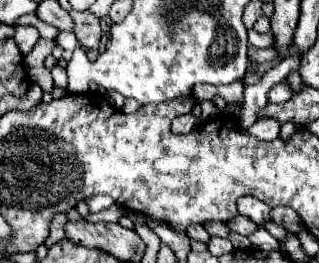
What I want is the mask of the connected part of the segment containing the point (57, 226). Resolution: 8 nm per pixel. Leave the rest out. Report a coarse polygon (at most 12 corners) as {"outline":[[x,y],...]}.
{"outline":[[57,214],[51,222],[51,234],[47,246],[65,238],[67,214]]}

